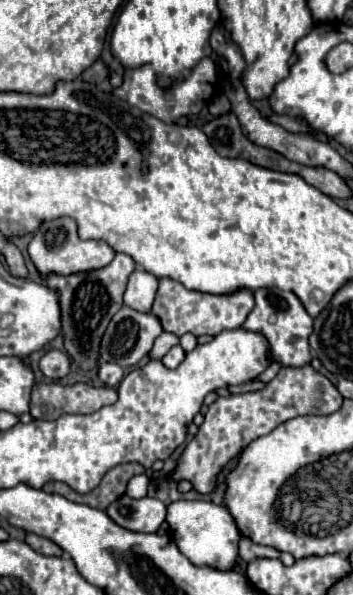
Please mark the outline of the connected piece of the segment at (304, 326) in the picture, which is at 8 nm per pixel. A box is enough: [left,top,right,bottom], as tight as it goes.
[242,288,312,366]

